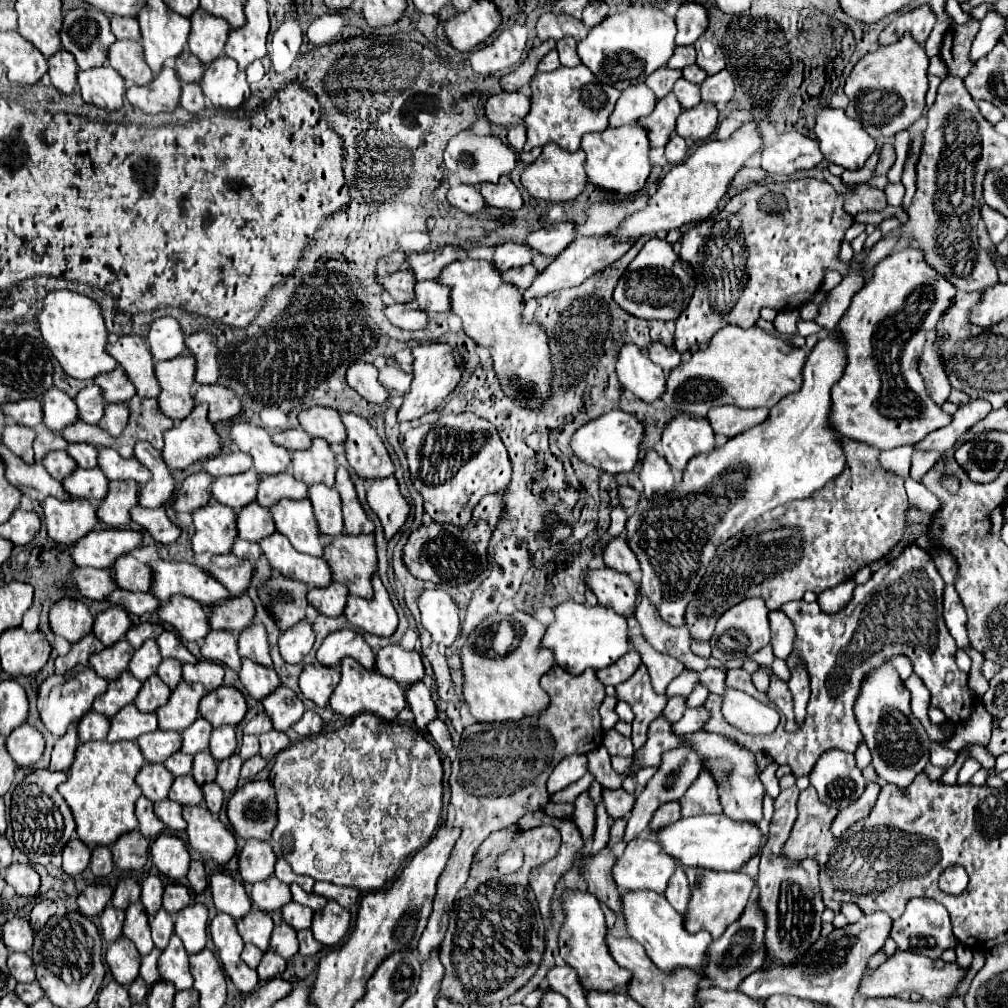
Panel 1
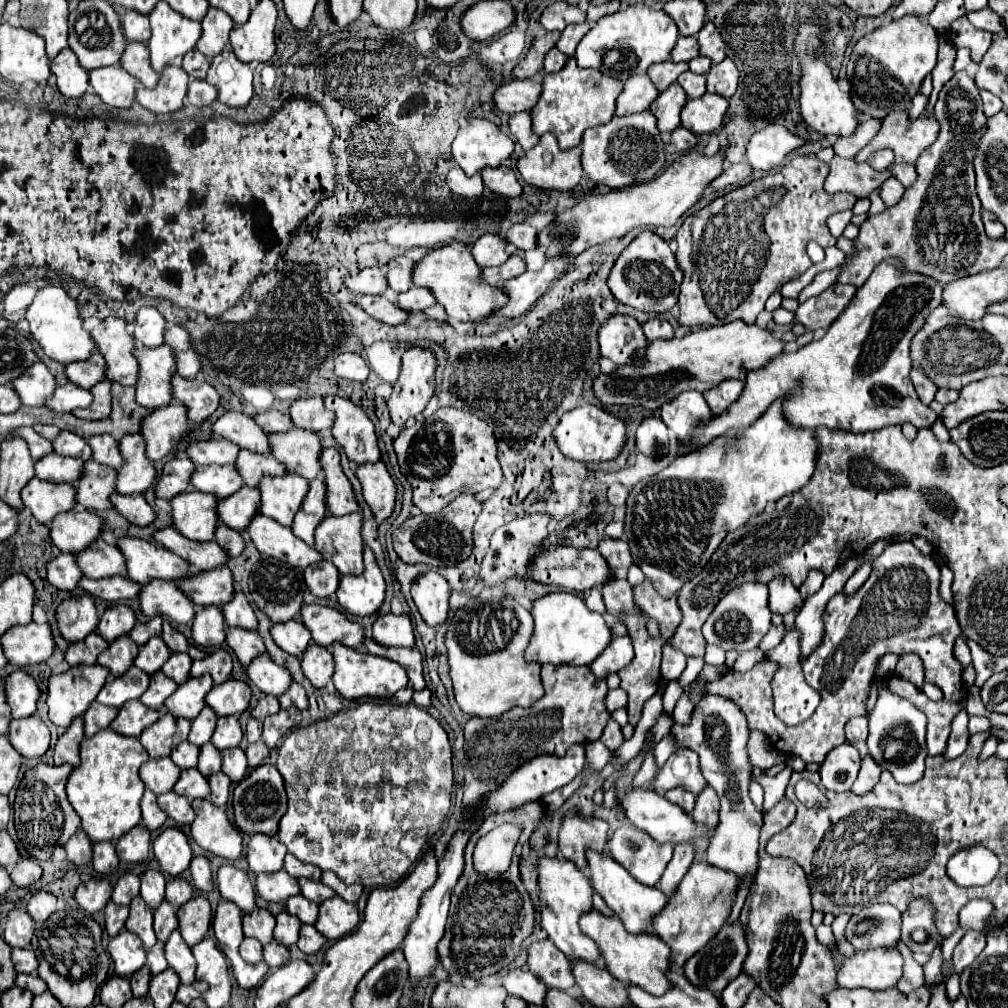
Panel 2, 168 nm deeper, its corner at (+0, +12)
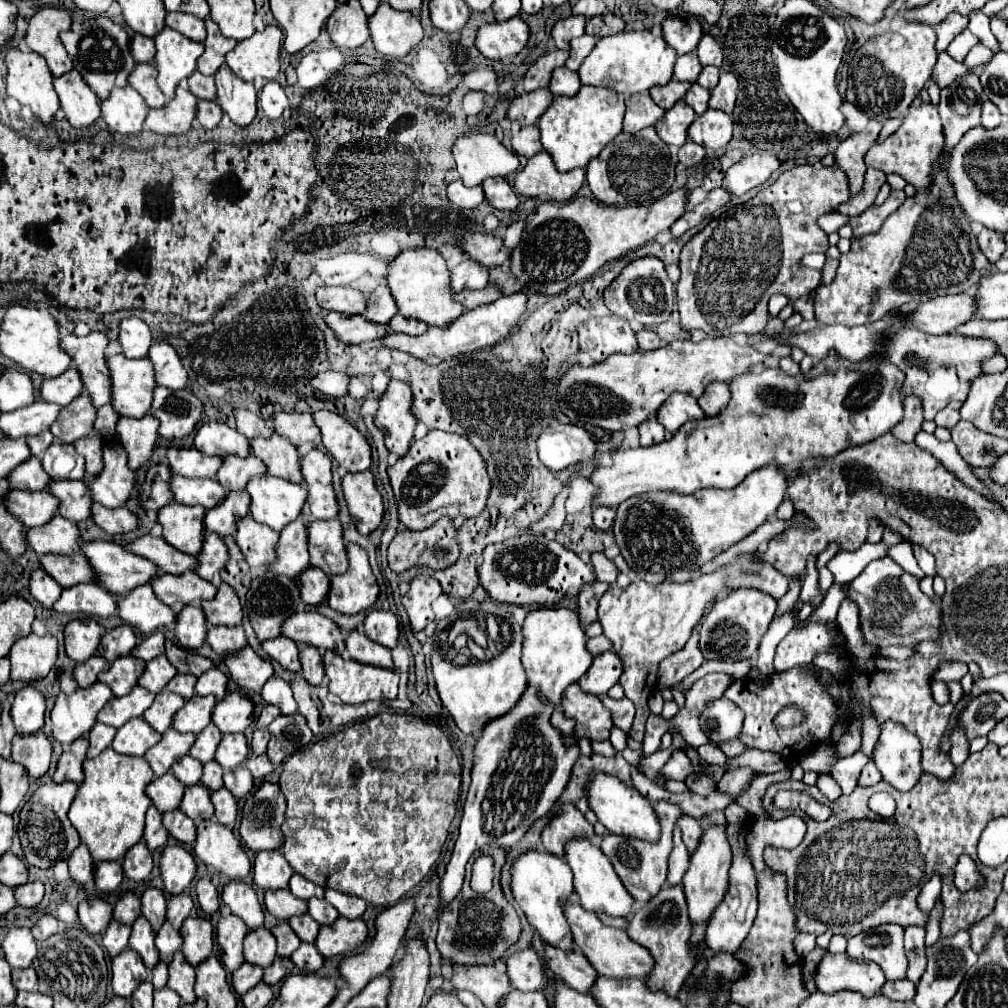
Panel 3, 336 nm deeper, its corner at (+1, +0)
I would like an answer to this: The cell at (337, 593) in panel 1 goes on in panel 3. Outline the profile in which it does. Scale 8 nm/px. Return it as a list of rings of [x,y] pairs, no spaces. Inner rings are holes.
[[[310,566],[306,568],[298,578],[298,588],[300,588],[300,598],[306,604],[320,606],[328,602],[328,592],[330,592],[330,578],[322,574],[322,570]]]

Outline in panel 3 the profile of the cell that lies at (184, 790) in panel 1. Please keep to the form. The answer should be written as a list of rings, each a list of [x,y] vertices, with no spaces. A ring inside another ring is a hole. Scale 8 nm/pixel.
[[[202,784],[186,786],[184,798],[180,802],[180,810],[192,820],[206,820],[214,816],[214,808],[210,802],[210,792]]]

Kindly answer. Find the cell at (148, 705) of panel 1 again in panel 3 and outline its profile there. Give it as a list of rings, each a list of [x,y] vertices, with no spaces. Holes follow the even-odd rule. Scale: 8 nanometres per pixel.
[[[164,688],[164,690],[154,698],[154,704],[146,710],[144,720],[146,720],[156,732],[164,734],[164,732],[170,728],[170,724],[172,724],[172,716],[174,716],[182,706],[184,706],[184,700],[182,700],[178,694],[174,694],[174,692],[170,692],[168,688]]]

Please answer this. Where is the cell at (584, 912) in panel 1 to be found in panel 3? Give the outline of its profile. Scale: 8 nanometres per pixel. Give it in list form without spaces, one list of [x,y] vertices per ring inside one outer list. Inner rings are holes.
[[[538,850],[520,856],[512,864],[512,892],[514,892],[516,902],[524,910],[528,922],[540,934],[544,944],[566,950],[566,952],[574,948],[570,926],[568,926],[564,908],[562,908],[568,902],[568,896],[574,894],[572,870],[564,858],[558,858],[558,856],[546,854],[546,852],[538,852]]]

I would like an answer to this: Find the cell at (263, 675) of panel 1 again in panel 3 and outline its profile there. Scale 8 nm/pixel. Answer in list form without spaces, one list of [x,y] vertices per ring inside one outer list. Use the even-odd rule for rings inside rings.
[[[210,626],[206,642],[212,646],[212,650],[220,656],[224,654],[236,654],[244,646],[248,646],[246,634],[242,626],[226,628],[226,626]]]

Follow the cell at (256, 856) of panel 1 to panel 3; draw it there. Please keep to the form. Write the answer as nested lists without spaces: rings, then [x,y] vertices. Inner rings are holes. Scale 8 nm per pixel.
[[[264,850],[254,858],[254,882],[264,890],[288,888],[288,880],[292,876],[292,868],[282,856],[280,850]]]

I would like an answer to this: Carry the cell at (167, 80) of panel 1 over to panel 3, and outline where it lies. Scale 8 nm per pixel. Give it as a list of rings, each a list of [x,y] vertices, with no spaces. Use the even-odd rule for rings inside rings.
[[[176,88],[176,96],[162,108],[150,108],[146,126],[156,134],[184,134],[190,130],[198,98],[186,88]]]

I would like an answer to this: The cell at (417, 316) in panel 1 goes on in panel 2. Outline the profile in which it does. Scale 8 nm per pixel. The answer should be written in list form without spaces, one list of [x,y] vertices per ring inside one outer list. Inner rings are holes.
[[[355,296],[351,302],[359,308],[363,308],[371,318],[375,318],[383,324],[389,324],[389,326],[401,324],[407,320],[407,312],[383,296]]]

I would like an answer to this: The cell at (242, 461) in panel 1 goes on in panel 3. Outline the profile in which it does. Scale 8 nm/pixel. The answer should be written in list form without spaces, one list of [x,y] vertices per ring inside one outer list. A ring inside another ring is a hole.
[[[176,448],[168,450],[170,468],[174,474],[188,478],[216,478],[222,458],[210,458],[208,454],[198,454],[196,448]]]

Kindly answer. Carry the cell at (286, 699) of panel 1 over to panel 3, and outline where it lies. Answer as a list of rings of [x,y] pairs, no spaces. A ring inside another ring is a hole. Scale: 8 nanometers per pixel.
[[[250,646],[242,648],[238,654],[224,658],[232,680],[246,692],[262,692],[262,686],[274,676],[274,668],[268,660],[260,658]]]

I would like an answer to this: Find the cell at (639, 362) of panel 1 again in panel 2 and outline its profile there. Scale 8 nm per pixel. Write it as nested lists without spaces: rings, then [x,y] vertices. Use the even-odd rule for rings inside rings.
[[[613,314],[597,332],[599,350],[617,366],[631,364],[635,350],[647,346],[647,338],[639,322],[627,314]]]

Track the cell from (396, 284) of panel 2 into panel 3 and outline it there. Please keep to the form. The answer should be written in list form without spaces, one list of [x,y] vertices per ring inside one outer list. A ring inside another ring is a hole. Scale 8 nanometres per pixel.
[[[386,284],[378,286],[372,296],[368,298],[368,308],[366,308],[366,318],[376,322],[376,324],[388,324],[390,318],[398,312],[396,300],[390,294],[390,288]]]

